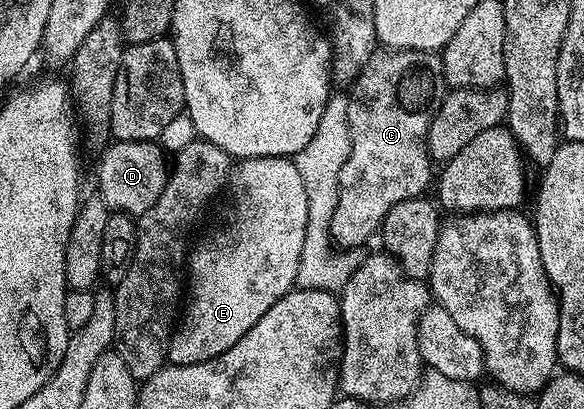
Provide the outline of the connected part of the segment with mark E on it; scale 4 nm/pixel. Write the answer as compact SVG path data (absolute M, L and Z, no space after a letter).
M293 157L247 158L239 161L233 167L228 179L228 194L229 190L230 219L219 230L212 231L203 242L198 242L195 246L193 243L192 249L188 254L188 298L190 294L190 303L187 306L185 303L184 309L180 314L180 321L177 323L174 333L170 336L168 362L171 367L173 365L183 366L183 368L201 366L208 360L228 352L228 348L232 348L232 344L236 344L236 340L244 337L252 328L252 324L256 324L256 320L260 320L260 316L264 316L264 312L268 312L268 308L272 308L272 304L276 304L276 300L280 300L284 295L289 294L291 290L295 289L298 281L300 252L304 248L304 232L308 228L308 194L304 188L304 182L300 180L297 161Z

